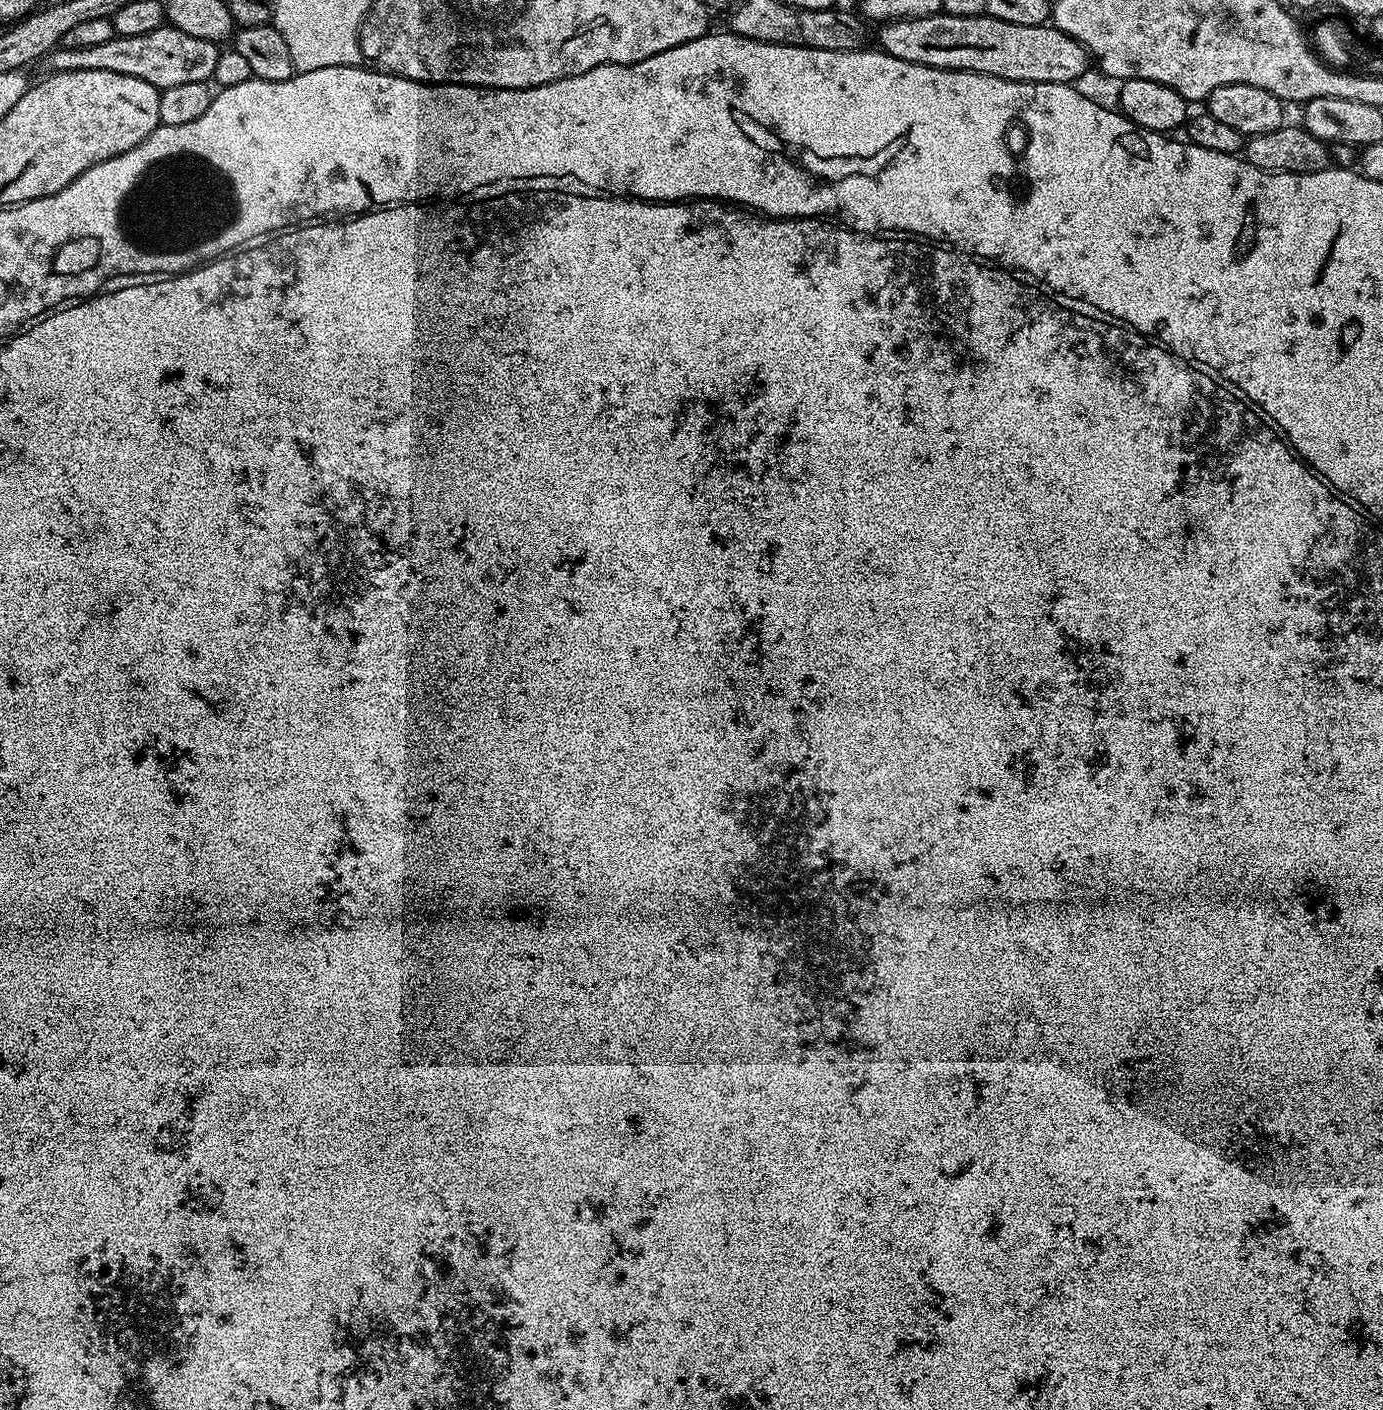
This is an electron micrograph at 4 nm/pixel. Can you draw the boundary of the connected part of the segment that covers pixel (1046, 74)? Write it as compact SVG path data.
M937 14L934 16L927 16L926 18L889 20L881 23L879 28L879 47L883 49L883 51L890 53L894 58L902 58L906 62L914 62L915 64L925 64L931 68L947 68L953 72L977 72L978 74L986 74L987 76L997 76L998 78L1006 78L1007 80L1026 82L1027 84L1072 84L1073 82L1076 82L1076 79L1078 79L1079 76L1087 74L1088 64L1090 68L1088 51L1074 38L1070 38L1062 30L1058 30L1056 27L1049 26L1048 24L1039 24L1038 26L1013 26L1011 22L998 22L998 18L994 18L987 14L982 16L949 16L947 14Z

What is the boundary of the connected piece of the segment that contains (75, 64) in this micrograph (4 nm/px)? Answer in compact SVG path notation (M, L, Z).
M162 26L158 30L150 30L150 34L137 36L113 36L110 42L101 42L98 46L85 48L65 48L63 46L51 53L50 66L52 72L73 72L74 70L110 70L114 74L126 74L130 78L142 78L142 82L150 82L161 90L170 86L183 86L185 82L208 82L212 80L214 65L218 62L221 49L217 41L206 38L194 38L190 34L182 34L182 30L171 26Z

